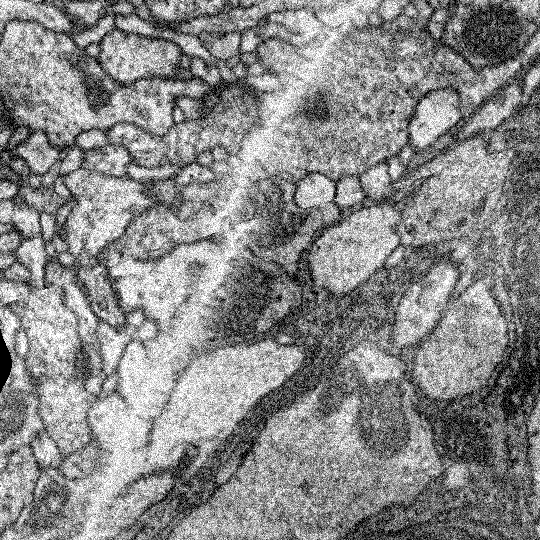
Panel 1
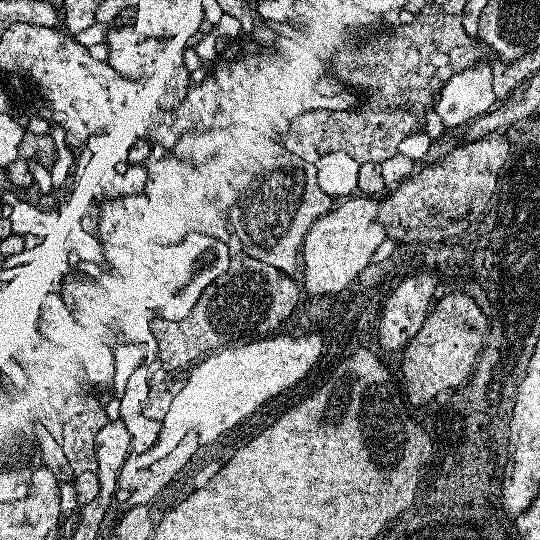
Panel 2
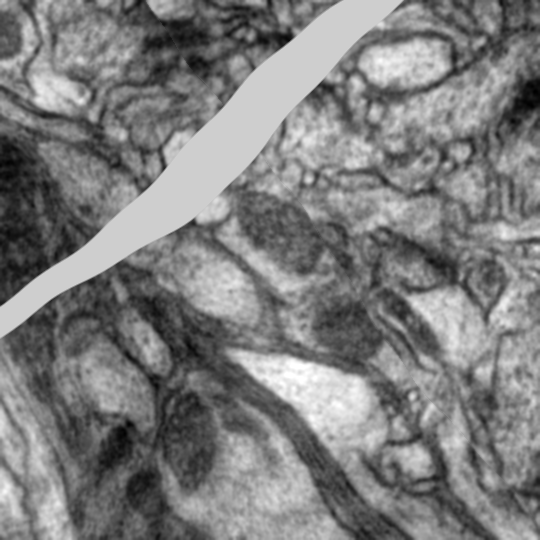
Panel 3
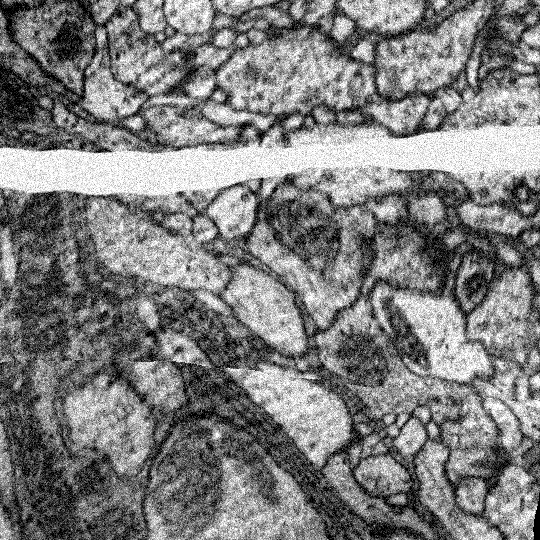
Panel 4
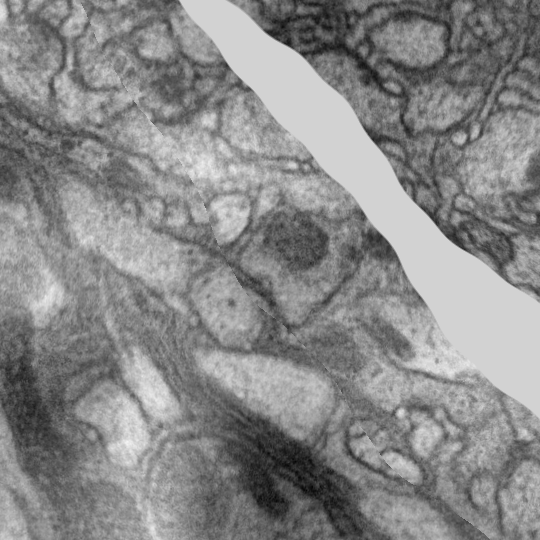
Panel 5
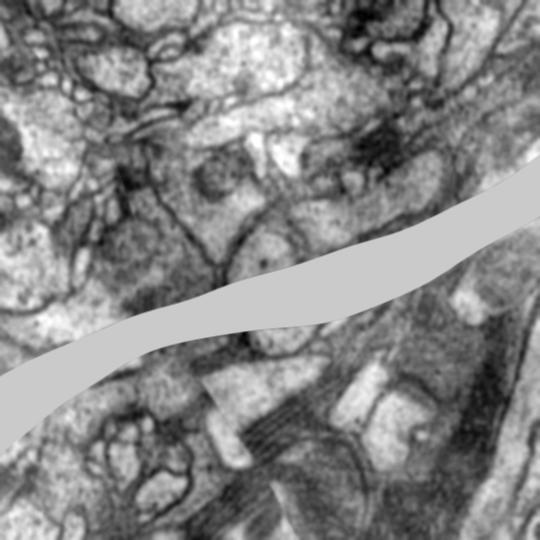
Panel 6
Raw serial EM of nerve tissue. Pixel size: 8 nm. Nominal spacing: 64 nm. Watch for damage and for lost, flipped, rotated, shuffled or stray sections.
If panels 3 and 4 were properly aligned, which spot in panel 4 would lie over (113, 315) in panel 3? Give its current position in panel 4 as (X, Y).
(137, 328)

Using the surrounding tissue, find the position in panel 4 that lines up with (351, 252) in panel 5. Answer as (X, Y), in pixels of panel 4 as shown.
(368, 245)

